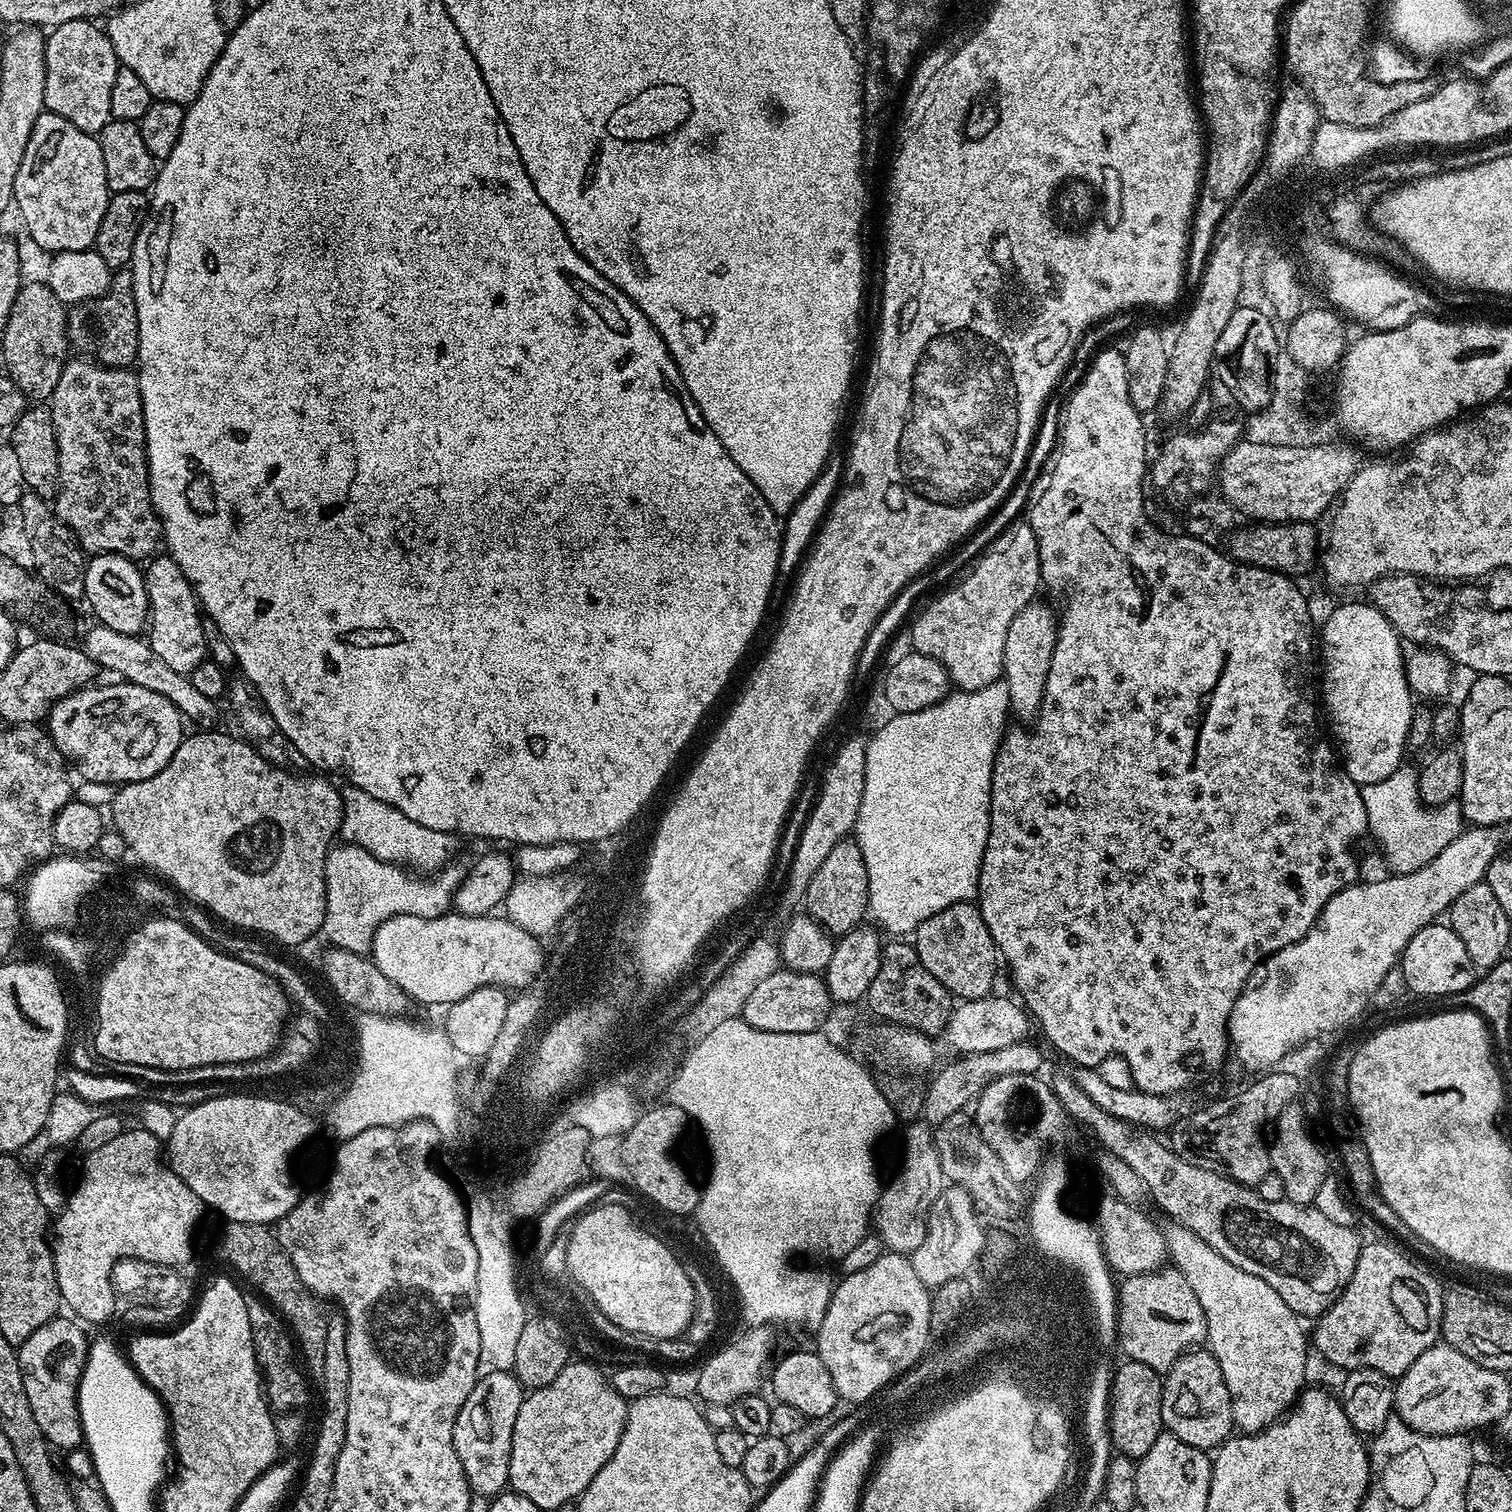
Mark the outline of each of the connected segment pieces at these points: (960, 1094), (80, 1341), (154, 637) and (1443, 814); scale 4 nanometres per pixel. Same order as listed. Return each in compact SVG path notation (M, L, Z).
M1027 1039L1019 1040L1012 1046L1002 1046L1002 1050L993 1052L969 1052L957 1055L948 1065L935 1069L932 1081L922 1096L922 1112L928 1120L916 1120L904 1132L904 1145L900 1148L900 1165L892 1177L887 1177L881 1187L880 1199L874 1209L874 1232L890 1252L911 1254L922 1245L927 1234L927 1216L938 1192L946 1185L942 1166L938 1162L934 1126L943 1120L957 1115L968 1099L979 1097L988 1084L1004 1075L1032 1075L1041 1070L1044 1056L1036 1044L1028 1044Z
M57 1318L46 1322L46 1326L38 1326L38 1330L34 1330L34 1334L30 1334L30 1338L26 1338L26 1342L18 1348L22 1386L26 1398L30 1398L34 1422L38 1422L38 1430L42 1430L49 1445L56 1450L71 1450L84 1444L84 1427L80 1421L80 1375L84 1373L84 1363L88 1360L90 1340L84 1337L85 1329L75 1319L67 1319Z
M167 554L160 555L149 559L143 569L144 585L148 591L146 639L158 658L178 670L178 674L186 676L204 662L208 655L206 638L202 634L205 617L202 615L200 601L196 599L196 591L186 574L182 574L178 562L174 562Z
M1401 766L1397 772L1390 774L1390 778L1377 784L1365 784L1360 789L1368 815L1368 832L1380 843L1380 848L1384 851L1384 860L1392 867L1389 869L1393 873L1413 872L1426 866L1426 862L1434 859L1447 844L1460 836L1462 825L1465 823L1459 803L1441 804L1440 807L1425 806L1420 799L1417 777L1417 773L1412 773L1408 766Z

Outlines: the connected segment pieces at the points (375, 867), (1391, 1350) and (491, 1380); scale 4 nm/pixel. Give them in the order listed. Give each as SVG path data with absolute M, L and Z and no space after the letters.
M343 843L333 847L324 864L326 870L326 914L321 928L333 947L367 955L373 936L387 918L411 914L418 918L442 917L453 905L457 886L464 877L461 870L446 864L432 875L411 872L409 869L376 858L356 844Z
M1365 1243L1358 1254L1358 1266L1354 1266L1354 1274L1350 1278L1350 1282L1340 1291L1335 1302L1315 1321L1316 1333L1311 1333L1311 1343L1314 1345L1315 1351L1317 1348L1336 1368L1344 1368L1343 1370L1348 1372L1353 1372L1359 1368L1369 1368L1370 1370L1378 1370L1383 1376L1398 1378L1402 1374L1406 1374L1406 1370L1410 1370L1410 1366L1414 1366L1417 1358L1422 1354L1426 1354L1426 1350L1430 1350L1430 1346L1434 1346L1441 1339L1440 1323L1442 1322L1442 1310L1444 1309L1445 1285L1440 1285L1426 1269L1419 1268L1410 1257L1403 1256L1399 1252L1401 1249L1395 1243L1392 1244Z
M494 1371L480 1376L466 1398L454 1424L454 1450L475 1495L499 1495L508 1485L510 1447L515 1419L524 1397L524 1387L514 1372Z

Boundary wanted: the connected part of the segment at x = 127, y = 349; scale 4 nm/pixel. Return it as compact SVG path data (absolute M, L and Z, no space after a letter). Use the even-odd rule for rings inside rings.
M120 270L112 277L105 296L73 304L67 309L68 342L73 349L92 344L95 359L107 368L126 368L136 364L138 354L138 310L132 289L132 274Z

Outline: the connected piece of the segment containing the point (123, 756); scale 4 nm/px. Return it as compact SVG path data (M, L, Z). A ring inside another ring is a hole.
M115 683L85 686L56 701L46 717L46 728L59 752L71 764L75 773L77 770L82 780L120 786L153 777L158 774L158 770L164 769L171 762L174 751L184 737L184 717L177 710L176 704L162 694L155 694L137 684Z

